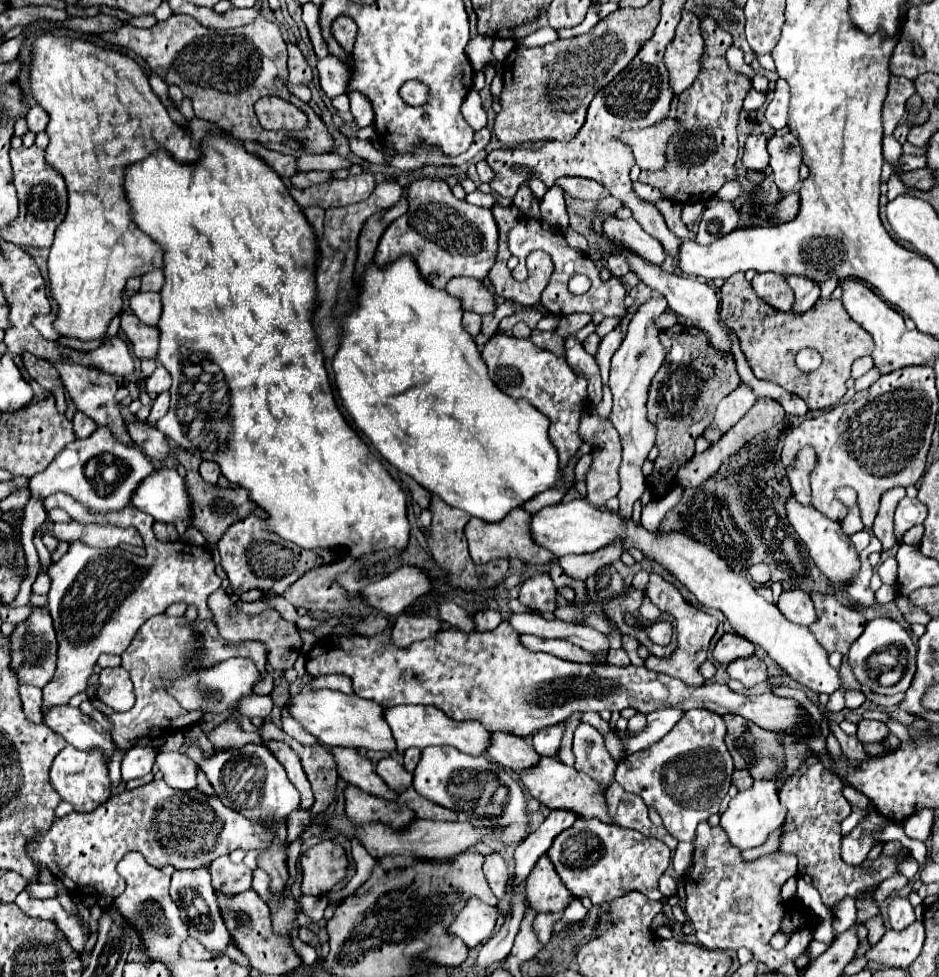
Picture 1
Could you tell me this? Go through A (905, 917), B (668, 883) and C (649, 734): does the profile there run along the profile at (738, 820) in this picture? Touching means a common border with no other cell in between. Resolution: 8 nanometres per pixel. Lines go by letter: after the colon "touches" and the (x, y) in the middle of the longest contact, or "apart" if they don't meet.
A: apart
B: apart
C: apart

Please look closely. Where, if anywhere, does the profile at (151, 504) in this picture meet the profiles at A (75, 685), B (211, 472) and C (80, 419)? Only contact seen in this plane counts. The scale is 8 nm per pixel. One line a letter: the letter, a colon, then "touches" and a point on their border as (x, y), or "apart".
A: touches (143, 512)
B: apart
C: apart

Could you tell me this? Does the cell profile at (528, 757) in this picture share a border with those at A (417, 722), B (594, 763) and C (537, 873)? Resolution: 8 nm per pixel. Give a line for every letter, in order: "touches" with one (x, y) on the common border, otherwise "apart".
A: touches (490, 744)
B: apart
C: apart

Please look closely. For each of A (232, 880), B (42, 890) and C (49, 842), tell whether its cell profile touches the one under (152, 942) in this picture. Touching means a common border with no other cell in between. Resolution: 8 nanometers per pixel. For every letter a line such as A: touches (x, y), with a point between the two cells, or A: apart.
A: apart
B: apart
C: touches (123, 877)

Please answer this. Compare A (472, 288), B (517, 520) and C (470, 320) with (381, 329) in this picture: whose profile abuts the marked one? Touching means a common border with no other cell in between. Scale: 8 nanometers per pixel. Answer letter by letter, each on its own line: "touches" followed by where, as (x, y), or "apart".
A: touches (454, 297)
B: touches (495, 521)
C: touches (464, 328)

